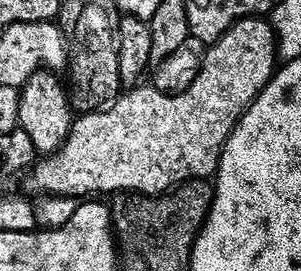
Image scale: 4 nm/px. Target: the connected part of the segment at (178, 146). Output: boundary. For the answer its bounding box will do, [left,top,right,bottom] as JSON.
[32,17,278,200]

